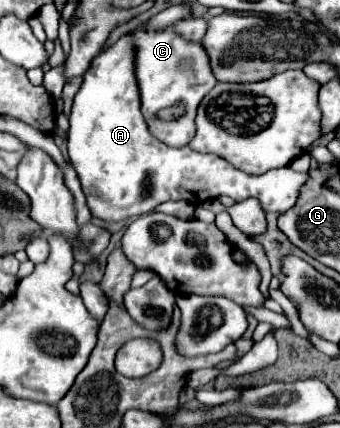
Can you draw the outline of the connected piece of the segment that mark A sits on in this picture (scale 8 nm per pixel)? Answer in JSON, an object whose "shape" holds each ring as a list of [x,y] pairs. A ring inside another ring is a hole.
{"shape":[[[129,37],[119,39],[113,47],[109,47],[105,53],[97,55],[85,77],[83,83],[75,95],[73,109],[71,109],[71,127],[69,127],[69,137],[67,137],[67,147],[69,147],[69,157],[71,163],[79,175],[81,189],[87,199],[87,207],[93,217],[101,221],[125,221],[129,217],[139,217],[145,213],[151,213],[157,205],[165,201],[189,201],[193,205],[199,205],[203,201],[213,201],[219,195],[233,197],[235,201],[243,201],[249,197],[259,199],[261,207],[265,211],[277,211],[285,213],[291,209],[297,199],[299,191],[307,183],[309,173],[295,173],[289,167],[279,167],[271,169],[263,175],[249,175],[245,171],[235,169],[229,161],[215,153],[199,153],[193,151],[191,147],[169,147],[155,139],[139,111],[139,91],[137,91],[137,81],[135,81],[135,65],[133,65],[133,43]]]}

